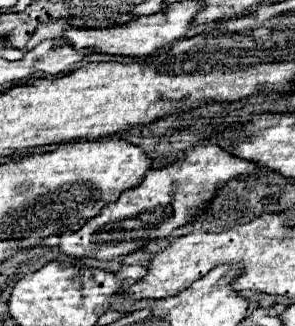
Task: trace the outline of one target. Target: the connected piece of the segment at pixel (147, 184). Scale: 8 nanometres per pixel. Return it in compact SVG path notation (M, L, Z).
M205 139L191 149L183 161L175 161L163 169L151 169L139 187L121 193L119 201L109 203L101 215L89 219L77 233L63 233L59 249L69 257L95 257L117 259L141 249L151 239L163 239L173 229L193 221L201 207L213 199L219 183L227 183L233 177L253 173L255 163L239 159L221 149L215 139Z

